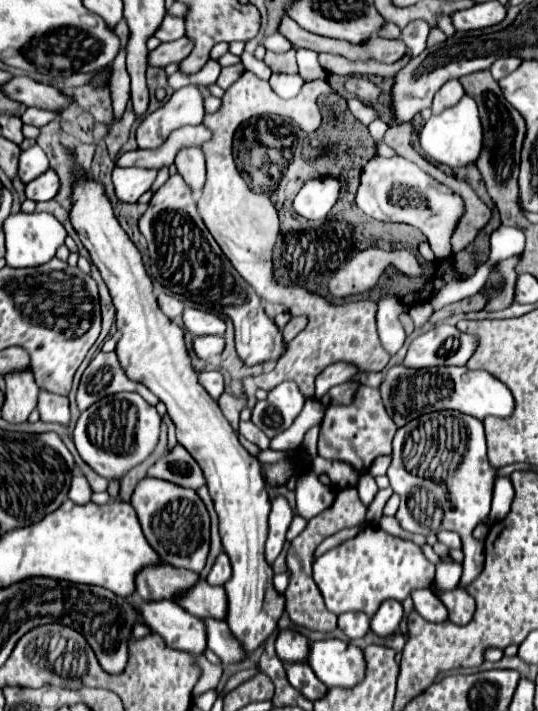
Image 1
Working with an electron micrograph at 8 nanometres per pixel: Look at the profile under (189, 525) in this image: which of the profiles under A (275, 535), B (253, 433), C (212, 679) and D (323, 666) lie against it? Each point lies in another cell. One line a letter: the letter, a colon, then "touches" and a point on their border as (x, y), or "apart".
A: apart
B: apart
C: apart
D: apart

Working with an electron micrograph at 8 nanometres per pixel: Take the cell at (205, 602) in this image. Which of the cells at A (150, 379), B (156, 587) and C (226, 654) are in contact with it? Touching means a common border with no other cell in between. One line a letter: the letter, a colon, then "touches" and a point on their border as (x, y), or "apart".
A: touches (226, 600)
B: touches (187, 588)
C: touches (214, 618)

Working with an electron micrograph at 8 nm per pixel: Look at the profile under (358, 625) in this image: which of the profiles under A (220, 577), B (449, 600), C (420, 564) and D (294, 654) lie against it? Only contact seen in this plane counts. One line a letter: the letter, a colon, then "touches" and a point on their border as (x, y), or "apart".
A: apart
B: apart
C: touches (355, 611)
D: apart

